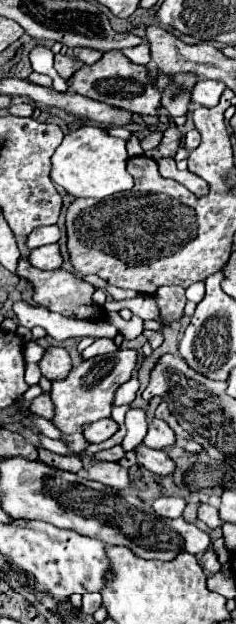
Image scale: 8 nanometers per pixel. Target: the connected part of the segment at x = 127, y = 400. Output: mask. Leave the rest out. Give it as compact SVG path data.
M131 376L131 380L127 380L125 384L119 386L119 390L115 392L115 406L121 406L121 404L131 404L135 394L139 390L139 380L137 376Z

